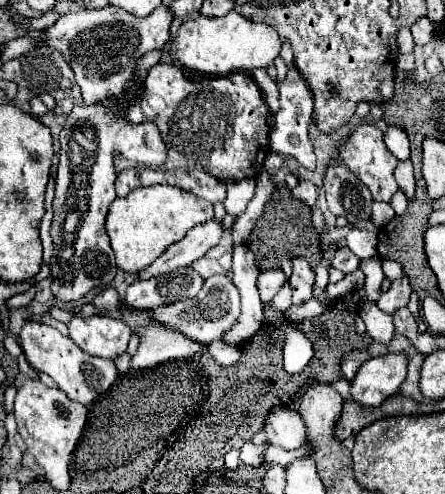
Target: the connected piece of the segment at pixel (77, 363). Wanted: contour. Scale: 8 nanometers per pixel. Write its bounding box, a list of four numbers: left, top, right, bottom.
[21,320,117,406]

